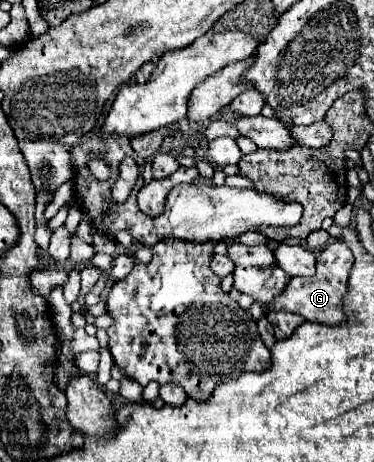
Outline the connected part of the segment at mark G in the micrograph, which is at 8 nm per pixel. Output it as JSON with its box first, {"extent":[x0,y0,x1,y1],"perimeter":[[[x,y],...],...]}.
{"extent":[267,240,355,326],"perimeter":[[[337,240],[333,244],[329,242],[317,254],[317,272],[307,278],[301,278],[301,276],[291,278],[287,282],[287,286],[283,288],[283,292],[279,292],[267,304],[267,312],[275,312],[275,310],[295,312],[309,322],[327,324],[327,326],[337,326],[337,324],[347,322],[347,314],[343,310],[343,298],[347,294],[347,280],[349,280],[349,272],[353,268],[353,262],[355,262],[355,258],[353,258],[351,250],[345,246],[345,242],[341,242],[341,240]]]}

